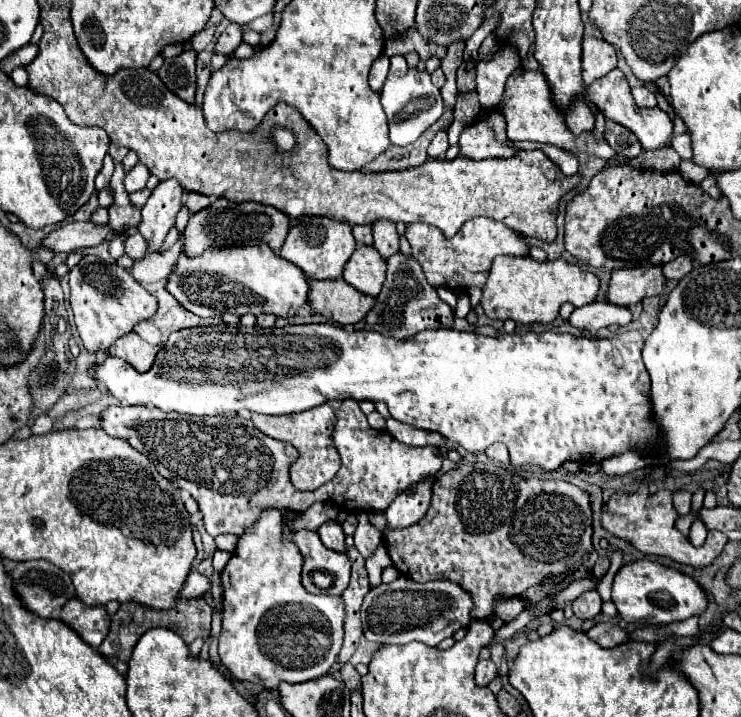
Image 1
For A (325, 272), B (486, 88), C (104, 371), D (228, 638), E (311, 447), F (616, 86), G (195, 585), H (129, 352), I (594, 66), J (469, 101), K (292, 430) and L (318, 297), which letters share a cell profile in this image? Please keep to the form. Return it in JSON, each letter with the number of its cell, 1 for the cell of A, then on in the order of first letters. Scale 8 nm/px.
{"A":1,"B":2,"C":3,"D":4,"E":5,"F":6,"G":7,"H":8,"I":9,"J":10,"K":5,"L":11}

